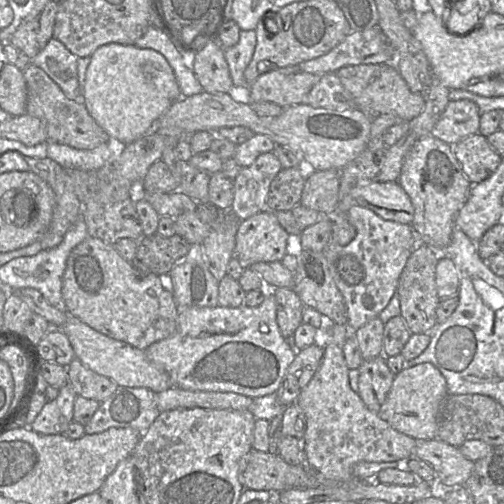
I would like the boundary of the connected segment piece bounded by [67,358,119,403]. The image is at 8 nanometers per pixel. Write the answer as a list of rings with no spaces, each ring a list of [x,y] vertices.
[[[76,358],[67,367],[67,373],[68,384],[71,385],[77,396],[99,403],[111,397],[119,387],[112,380],[85,367]]]

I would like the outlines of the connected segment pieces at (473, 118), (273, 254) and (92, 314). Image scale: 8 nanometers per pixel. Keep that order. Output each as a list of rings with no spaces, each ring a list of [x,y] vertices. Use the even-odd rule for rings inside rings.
[[[467,99],[448,102],[431,135],[447,144],[456,144],[461,139],[479,131],[480,110]]]
[[[266,209],[240,222],[236,235],[235,257],[244,270],[259,262],[281,261],[291,247],[289,234],[279,224],[274,212]]]
[[[90,236],[77,245],[68,257],[62,284],[62,307],[70,316],[78,318],[95,331],[143,351],[175,332],[179,313],[165,277],[139,275],[131,262],[119,255],[114,245]]]

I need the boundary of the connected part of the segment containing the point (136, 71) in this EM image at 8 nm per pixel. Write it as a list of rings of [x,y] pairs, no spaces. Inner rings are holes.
[[[109,43],[90,56],[82,101],[91,117],[118,146],[129,145],[150,132],[156,121],[181,97],[173,69],[155,50]]]

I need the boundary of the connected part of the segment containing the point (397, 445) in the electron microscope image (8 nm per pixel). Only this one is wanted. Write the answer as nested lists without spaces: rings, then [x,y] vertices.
[[[326,323],[320,331],[321,336],[326,336],[323,337],[322,362],[296,401],[306,418],[303,449],[309,470],[315,470],[327,481],[347,482],[358,480],[353,477],[353,467],[359,462],[407,461],[413,457],[417,441],[398,432],[377,413],[370,411],[358,393],[351,389],[350,369],[343,354],[343,346],[352,332],[347,323]]]

